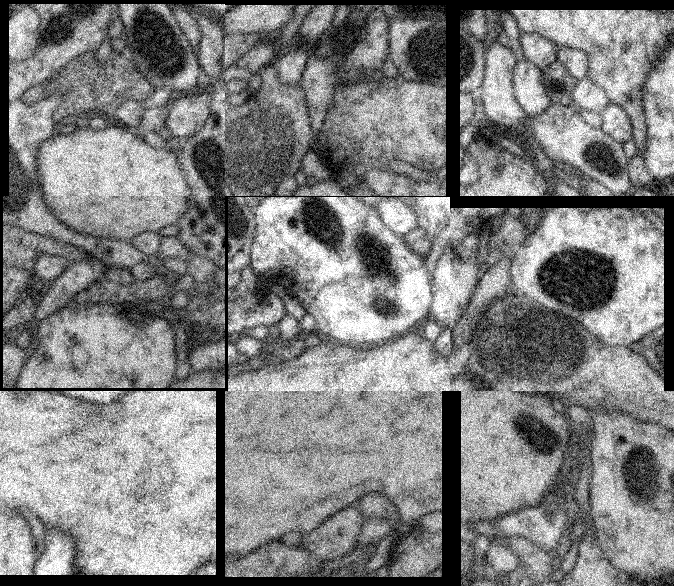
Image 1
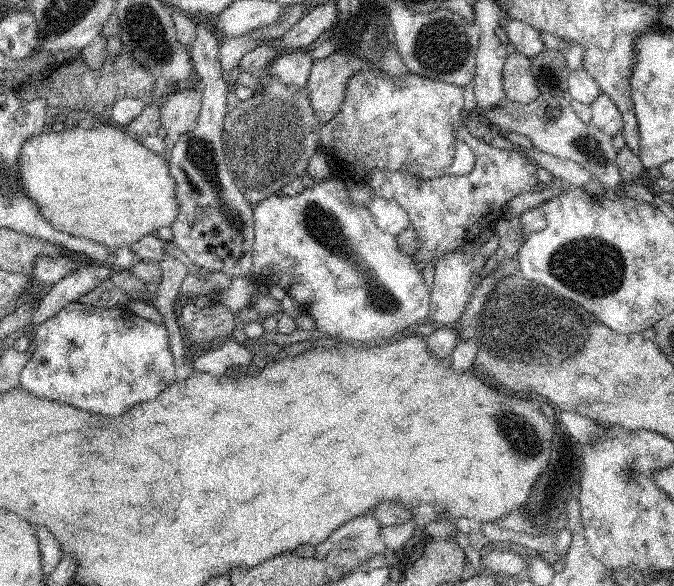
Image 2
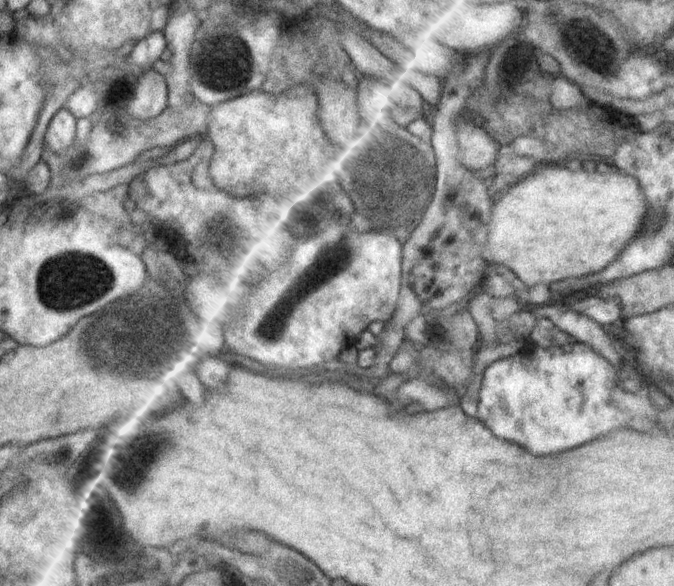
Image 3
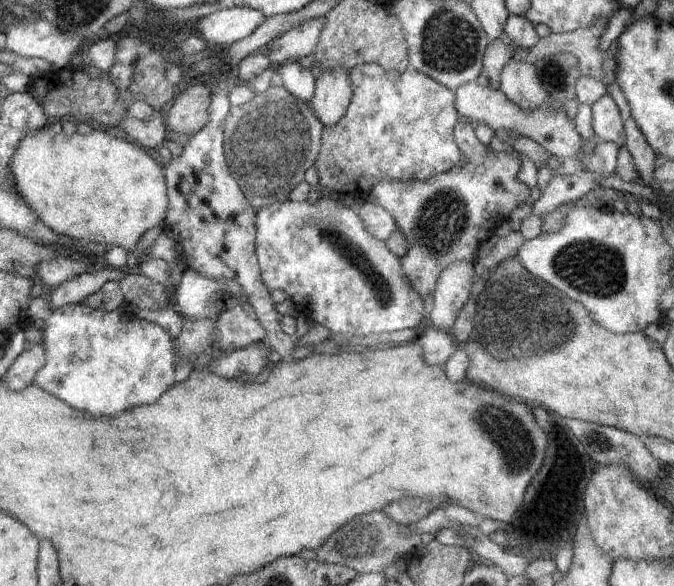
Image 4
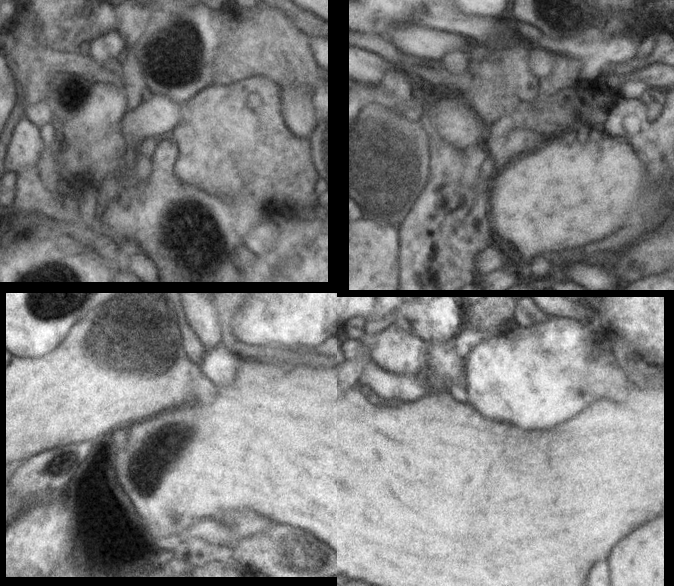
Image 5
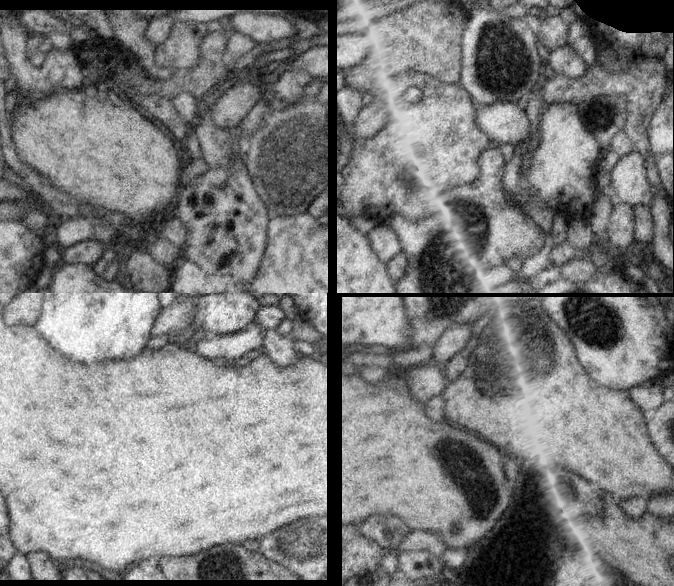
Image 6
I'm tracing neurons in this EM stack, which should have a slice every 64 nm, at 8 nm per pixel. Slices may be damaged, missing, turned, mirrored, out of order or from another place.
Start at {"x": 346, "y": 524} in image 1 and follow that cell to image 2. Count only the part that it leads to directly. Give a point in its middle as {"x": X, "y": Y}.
{"x": 359, "y": 541}

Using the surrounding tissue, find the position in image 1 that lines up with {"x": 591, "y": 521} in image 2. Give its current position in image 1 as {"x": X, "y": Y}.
{"x": 602, "y": 520}

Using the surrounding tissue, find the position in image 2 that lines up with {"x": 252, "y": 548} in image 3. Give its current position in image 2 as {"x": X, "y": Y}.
{"x": 395, "y": 518}

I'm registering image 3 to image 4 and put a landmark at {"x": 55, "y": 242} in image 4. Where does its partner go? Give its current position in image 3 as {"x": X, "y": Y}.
{"x": 600, "y": 282}

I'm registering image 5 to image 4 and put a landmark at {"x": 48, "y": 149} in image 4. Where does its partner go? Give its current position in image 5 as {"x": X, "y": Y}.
{"x": 604, "y": 155}

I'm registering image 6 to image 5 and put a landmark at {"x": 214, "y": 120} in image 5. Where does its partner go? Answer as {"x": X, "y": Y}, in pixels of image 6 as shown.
{"x": 449, "y": 120}

